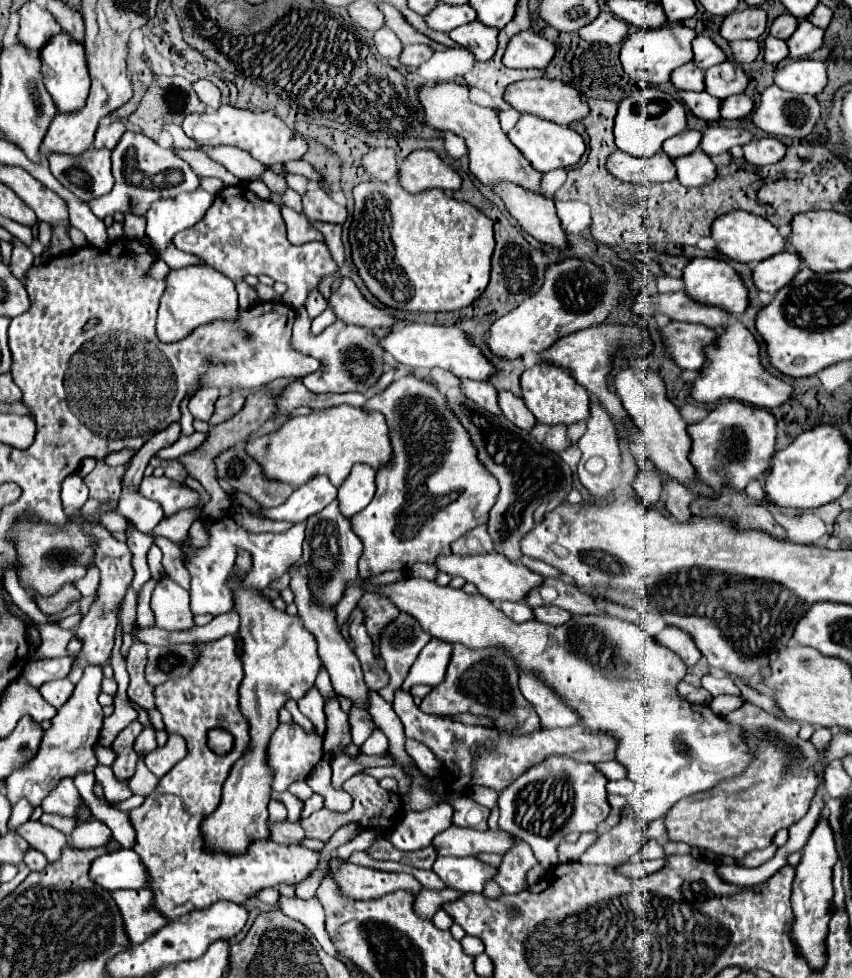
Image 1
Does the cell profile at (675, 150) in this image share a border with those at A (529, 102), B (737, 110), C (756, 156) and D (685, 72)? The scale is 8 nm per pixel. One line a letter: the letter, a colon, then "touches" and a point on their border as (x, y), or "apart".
A: apart
B: apart
C: apart
D: apart

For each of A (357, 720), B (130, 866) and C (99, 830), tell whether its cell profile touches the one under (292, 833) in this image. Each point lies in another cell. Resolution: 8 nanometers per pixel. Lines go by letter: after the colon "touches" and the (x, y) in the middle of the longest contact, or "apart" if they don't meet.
A: apart
B: apart
C: apart

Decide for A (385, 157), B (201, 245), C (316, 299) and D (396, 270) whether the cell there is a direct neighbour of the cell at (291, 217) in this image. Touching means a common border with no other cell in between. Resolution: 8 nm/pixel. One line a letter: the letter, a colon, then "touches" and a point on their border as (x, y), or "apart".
A: apart
B: touches (287, 235)
C: apart
D: apart

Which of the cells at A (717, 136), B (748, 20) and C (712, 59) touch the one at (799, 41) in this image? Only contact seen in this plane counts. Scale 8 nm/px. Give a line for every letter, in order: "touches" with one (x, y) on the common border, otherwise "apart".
A: apart
B: apart
C: apart

